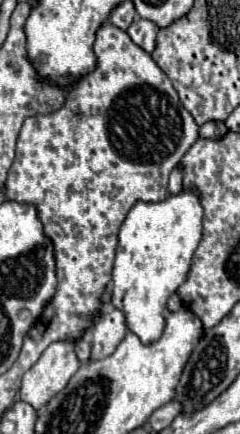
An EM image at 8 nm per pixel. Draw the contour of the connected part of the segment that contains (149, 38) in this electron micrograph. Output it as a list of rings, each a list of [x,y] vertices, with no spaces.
[[[136,19],[136,21],[130,25],[128,35],[130,35],[130,39],[132,39],[138,47],[142,47],[144,51],[152,53],[154,47],[156,47],[156,35],[158,35],[158,29],[156,29],[154,23],[150,23],[150,21]]]

